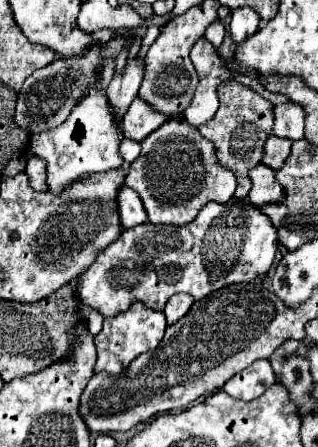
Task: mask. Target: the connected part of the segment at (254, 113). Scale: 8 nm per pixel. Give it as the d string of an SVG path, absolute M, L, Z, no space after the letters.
M234 78L220 84L218 100L220 100L220 108L218 108L216 116L208 124L202 124L198 130L204 138L214 142L220 164L230 168L236 174L238 188L236 188L234 196L246 198L250 192L250 186L252 186L248 172L250 172L250 168L260 164L260 160L264 156L264 144L266 144L268 136L272 136L274 106L272 106L272 102L268 102L266 98L256 94L250 86L244 86L244 84L236 82Z

